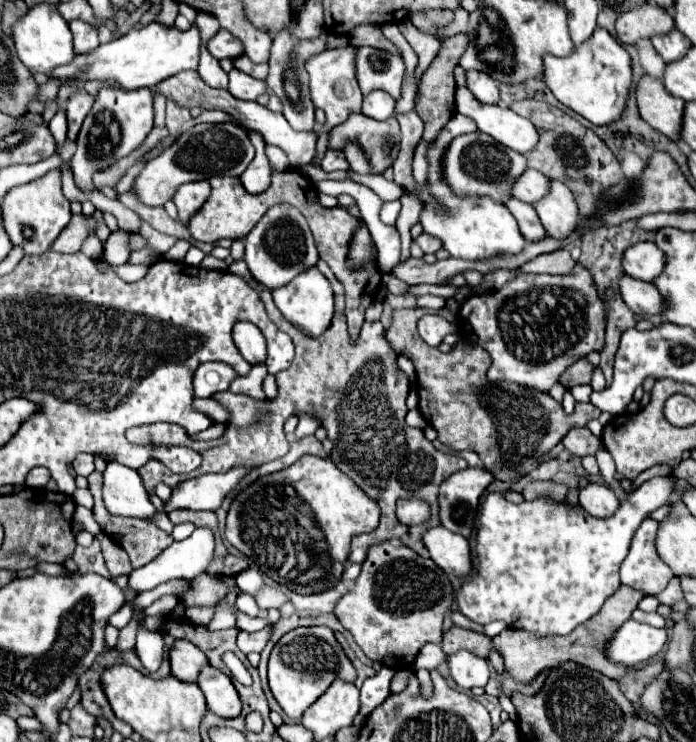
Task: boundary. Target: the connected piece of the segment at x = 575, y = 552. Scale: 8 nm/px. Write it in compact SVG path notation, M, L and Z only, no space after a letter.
M658 476L658 478L652 478L648 482L644 482L634 494L628 494L628 498L624 502L620 502L618 510L608 516L608 518L594 518L590 516L580 504L568 504L566 500L562 502L556 502L552 500L550 496L540 496L532 502L522 502L522 504L512 504L512 502L506 502L506 498L500 494L500 492L494 492L494 494L486 494L486 498L482 500L480 504L480 512L478 512L478 526L476 526L476 556L478 556L478 568L474 572L474 576L466 582L462 582L462 586L458 588L456 592L456 602L458 602L458 608L460 612L470 618L472 622L478 622L478 624L488 624L488 622L494 622L494 620L502 620L506 622L508 628L514 628L514 630L526 630L528 634L534 634L538 638L544 638L544 636L566 636L570 634L576 626L584 624L588 618L592 618L594 614L598 614L598 610L602 608L602 604L606 602L608 596L612 596L616 590L618 590L618 584L620 584L620 576L618 576L618 570L620 570L620 564L622 560L626 558L628 554L628 548L630 548L630 542L632 542L632 536L634 536L634 530L642 524L642 520L656 508L668 504L668 496L670 492L674 490L674 476Z

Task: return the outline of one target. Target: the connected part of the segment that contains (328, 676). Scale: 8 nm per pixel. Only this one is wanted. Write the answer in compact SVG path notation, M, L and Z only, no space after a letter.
M326 626L294 628L278 640L270 654L268 680L272 694L278 700L280 708L294 720L300 720L304 710L312 706L336 678L354 682L356 670L352 662L346 658L342 646L336 642L334 632Z

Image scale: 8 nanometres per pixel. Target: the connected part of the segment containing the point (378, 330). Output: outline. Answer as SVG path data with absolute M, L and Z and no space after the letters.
M322 258L318 260L316 266L330 280L334 288L334 296L336 296L336 312L330 322L330 328L326 328L318 338L304 336L298 328L286 322L286 318L282 318L280 310L276 310L272 302L270 290L252 278L244 260L234 260L228 266L232 274L240 274L248 280L248 284L262 296L268 318L292 338L296 346L296 356L292 360L292 366L276 374L276 384L278 384L276 400L256 402L250 396L232 394L232 392L214 394L214 398L222 406L226 406L230 412L226 432L220 438L208 441L195 440L183 427L170 423L154 423L126 430L126 438L132 444L190 446L202 454L202 466L190 474L174 474L160 462L148 462L138 472L142 474L146 490L154 492L154 486L158 482L164 482L172 488L192 476L202 476L210 472L222 474L226 470L232 470L234 466L260 466L260 464L272 462L276 458L282 458L290 448L288 438L282 430L284 422L296 410L314 412L322 420L322 426L328 430L328 438L334 442L334 450L330 454L332 462L346 476L354 478L354 482L364 490L364 494L370 496L374 502L378 502L378 506L382 508L382 518L376 532L358 534L352 538L348 562L352 560L356 564L362 564L366 558L368 546L384 542L388 538L402 540L404 546L412 548L422 558L426 558L428 550L422 544L422 532L426 526L424 524L406 526L398 522L394 514L394 506L398 498L426 498L426 502L434 502L438 496L440 482L448 478L450 474L466 468L466 462L454 454L436 450L434 444L424 436L420 428L410 428L406 424L404 416L408 412L406 398L410 390L410 380L396 364L398 354L392 350L390 342L386 342L382 322L364 322L358 342L352 344L346 330L344 288Z

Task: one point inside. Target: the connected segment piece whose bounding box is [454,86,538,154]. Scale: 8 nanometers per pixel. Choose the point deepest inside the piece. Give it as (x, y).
(503, 124)

